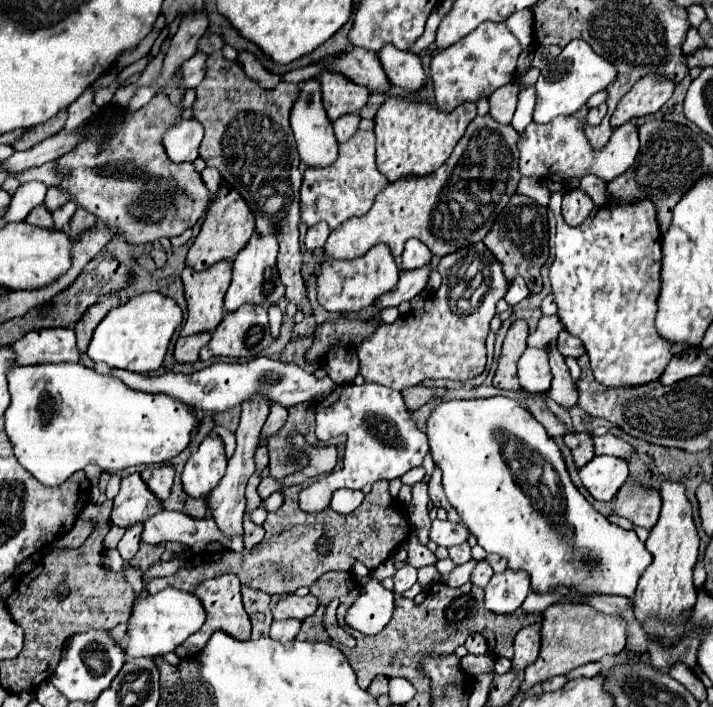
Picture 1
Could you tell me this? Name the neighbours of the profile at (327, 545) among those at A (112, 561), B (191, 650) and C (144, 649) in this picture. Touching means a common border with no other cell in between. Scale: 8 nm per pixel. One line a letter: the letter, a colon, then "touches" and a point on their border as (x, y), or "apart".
A: apart
B: touches (220, 575)
C: touches (182, 590)

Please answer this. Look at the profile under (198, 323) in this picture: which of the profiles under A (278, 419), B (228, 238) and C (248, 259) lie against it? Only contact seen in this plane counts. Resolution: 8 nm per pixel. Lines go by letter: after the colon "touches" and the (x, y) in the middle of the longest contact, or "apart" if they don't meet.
A: apart
B: touches (208, 267)
C: touches (227, 288)

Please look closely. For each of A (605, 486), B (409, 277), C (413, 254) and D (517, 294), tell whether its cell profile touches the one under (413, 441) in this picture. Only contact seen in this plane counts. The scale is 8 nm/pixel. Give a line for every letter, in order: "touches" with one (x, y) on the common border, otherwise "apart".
A: apart
B: apart
C: apart
D: apart

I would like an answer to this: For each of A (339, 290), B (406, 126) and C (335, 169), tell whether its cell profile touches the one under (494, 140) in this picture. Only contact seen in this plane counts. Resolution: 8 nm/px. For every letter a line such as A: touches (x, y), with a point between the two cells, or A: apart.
A: touches (364, 253)
B: touches (440, 165)
C: touches (365, 212)

